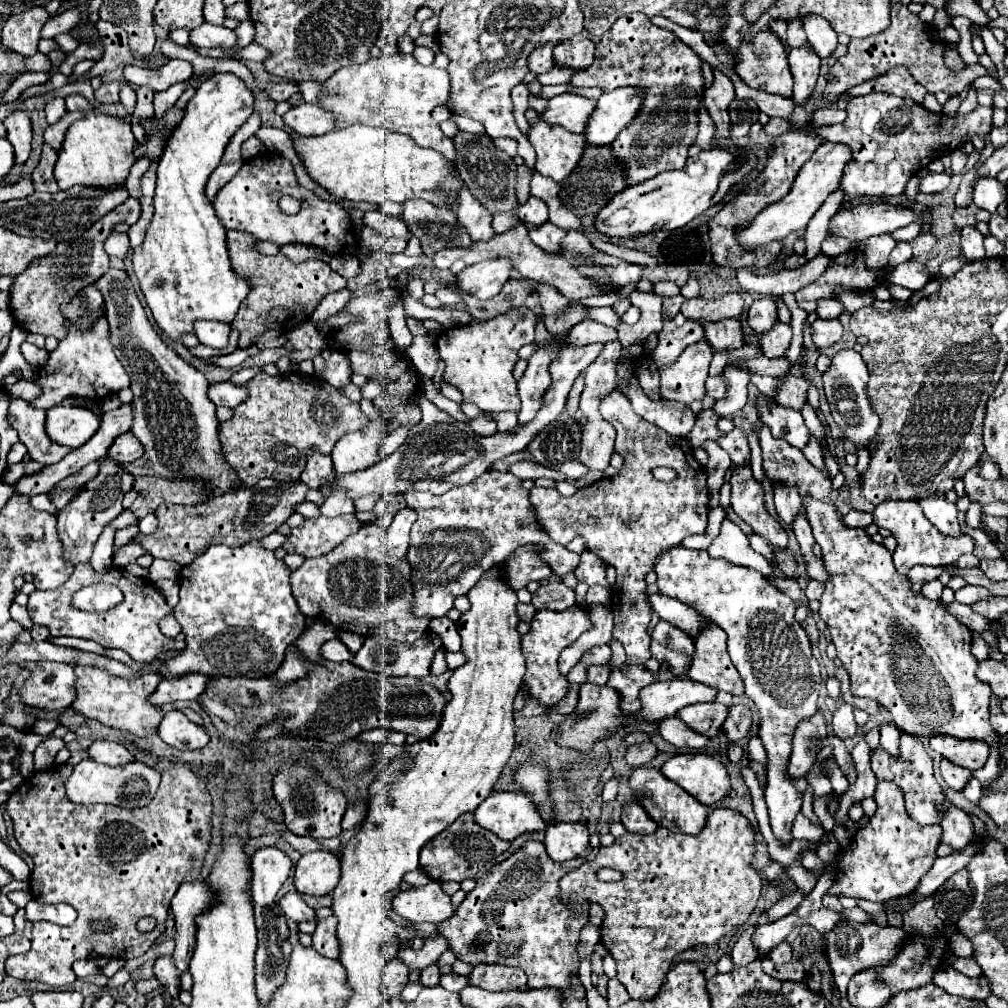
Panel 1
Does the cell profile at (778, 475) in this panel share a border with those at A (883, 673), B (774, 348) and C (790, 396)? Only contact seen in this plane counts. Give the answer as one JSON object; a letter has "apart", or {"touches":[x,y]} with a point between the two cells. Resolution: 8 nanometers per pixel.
{"A":{"touches":[814,498]},"B":"apart","C":"apart"}

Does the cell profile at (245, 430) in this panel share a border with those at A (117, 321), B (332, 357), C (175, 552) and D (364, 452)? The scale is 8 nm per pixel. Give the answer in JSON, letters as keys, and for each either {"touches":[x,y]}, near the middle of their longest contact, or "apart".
{"A":{"touches":[226,457]},"B":{"touches":[328,383]},"C":{"touches":[271,478]},"D":{"touches":[355,430]}}

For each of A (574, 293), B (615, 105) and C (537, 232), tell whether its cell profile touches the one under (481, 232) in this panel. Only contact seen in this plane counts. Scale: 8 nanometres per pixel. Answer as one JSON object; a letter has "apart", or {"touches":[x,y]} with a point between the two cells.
{"A":{"touches":[485,241]},"B":"apart","C":"apart"}

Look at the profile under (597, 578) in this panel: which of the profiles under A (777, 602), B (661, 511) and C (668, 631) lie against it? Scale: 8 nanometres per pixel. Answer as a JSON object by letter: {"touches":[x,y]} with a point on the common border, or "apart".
{"A":"apart","B":{"touches":[601,559]},"C":"apart"}

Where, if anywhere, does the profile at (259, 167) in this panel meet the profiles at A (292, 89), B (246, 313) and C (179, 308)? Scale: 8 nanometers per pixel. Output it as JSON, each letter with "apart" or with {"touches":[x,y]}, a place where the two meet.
{"A":"apart","B":{"touches":[244,231]},"C":{"touches":[218,217]}}

